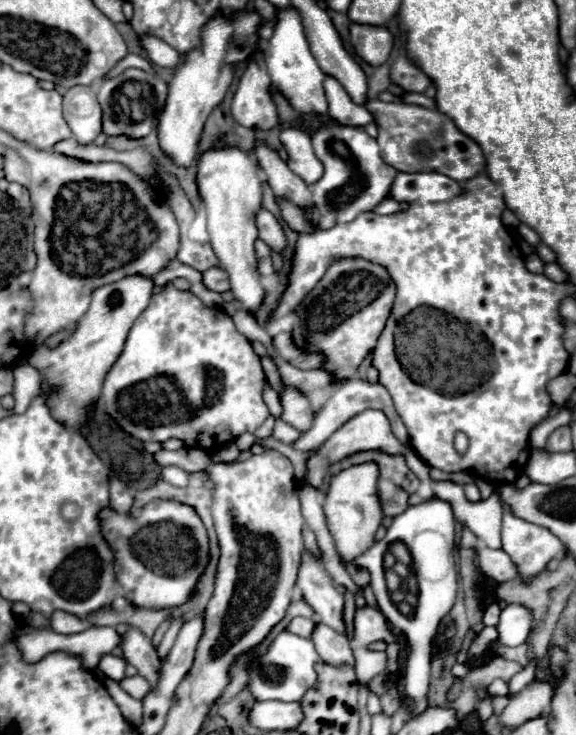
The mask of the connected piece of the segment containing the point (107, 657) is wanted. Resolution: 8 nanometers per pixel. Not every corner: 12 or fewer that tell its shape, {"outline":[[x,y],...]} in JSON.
{"outline":[[112,654],[100,656],[98,668],[112,680],[124,678],[126,662]]}

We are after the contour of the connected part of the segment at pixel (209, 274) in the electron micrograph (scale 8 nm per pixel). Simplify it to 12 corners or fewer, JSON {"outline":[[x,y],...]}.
{"outline":[[208,268],[204,272],[206,288],[214,292],[230,290],[224,268]]}

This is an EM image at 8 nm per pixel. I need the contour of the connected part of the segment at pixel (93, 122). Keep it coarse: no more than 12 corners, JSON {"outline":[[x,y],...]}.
{"outline":[[92,86],[64,94],[64,120],[80,144],[102,132]]}

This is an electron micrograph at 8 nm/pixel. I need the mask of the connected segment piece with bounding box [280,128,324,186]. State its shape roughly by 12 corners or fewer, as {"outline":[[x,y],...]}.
{"outline":[[296,128],[282,130],[288,168],[308,186],[324,168],[312,150],[310,136]]}

